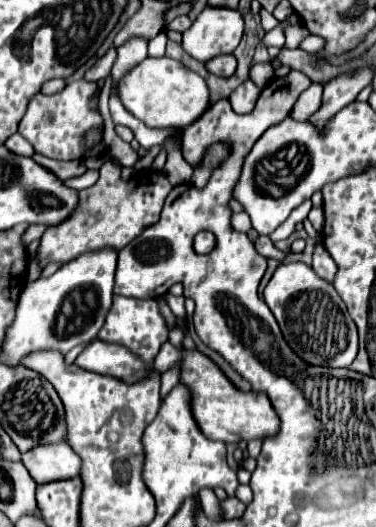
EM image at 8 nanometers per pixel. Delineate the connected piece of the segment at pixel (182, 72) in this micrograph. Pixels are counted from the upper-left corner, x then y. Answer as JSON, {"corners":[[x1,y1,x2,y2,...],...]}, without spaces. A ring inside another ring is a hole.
{"corners":[[145,58,121,82,119,96,123,106,149,128,183,130,199,120,209,108,209,88,205,80,171,58]]}

